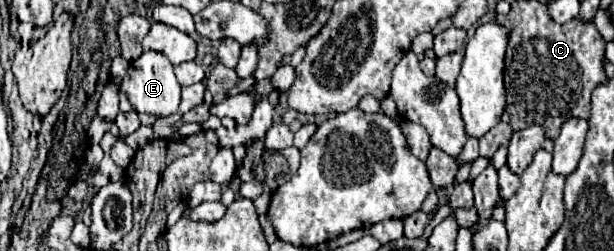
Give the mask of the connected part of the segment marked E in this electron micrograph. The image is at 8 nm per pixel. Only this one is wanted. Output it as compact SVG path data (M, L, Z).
M146 51L130 63L128 73L120 83L120 91L138 113L150 113L154 117L168 117L176 113L180 105L180 83L174 75L174 65L158 51Z

